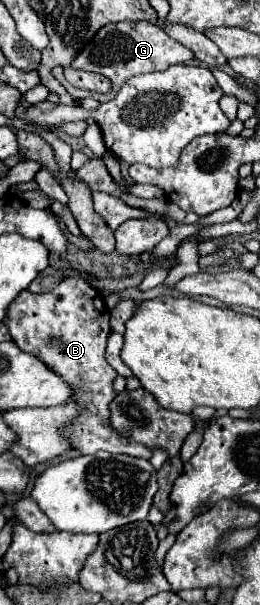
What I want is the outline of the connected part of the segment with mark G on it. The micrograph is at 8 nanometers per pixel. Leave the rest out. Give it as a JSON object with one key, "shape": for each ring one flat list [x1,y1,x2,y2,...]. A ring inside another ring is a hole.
{"shape":[[140,21,136,25,128,25,128,23,114,23,114,25,106,25,102,27,96,37,92,39,92,43,88,47,84,47,84,51,72,61,72,69,82,69,82,71,90,71,90,73,98,73,110,79,112,89,110,93,96,93,96,91,88,91,88,89,78,89,78,87,70,87,70,83,66,83,64,77,64,69,62,67,54,67,52,75,66,87,66,91,76,99,86,99,88,95,98,99,98,101,108,101,112,99,120,85,134,75,142,75,142,73,150,73,150,71,164,71,170,65,178,65,178,63,186,63,194,57,194,53,184,47,182,43,174,41,170,35,166,35,162,29,158,29,156,25,148,25,146,21]]}

